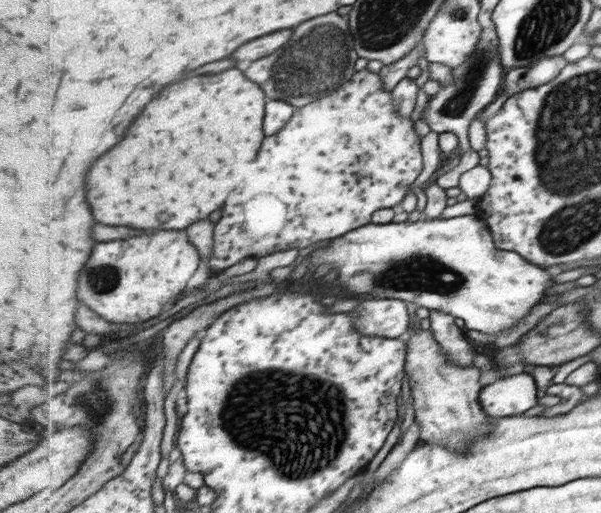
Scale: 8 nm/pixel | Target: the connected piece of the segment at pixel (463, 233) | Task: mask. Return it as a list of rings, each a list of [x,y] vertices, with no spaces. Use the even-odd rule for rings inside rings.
[[[476,214],[473,215],[463,215],[461,217],[455,217],[452,219],[435,219],[428,220],[424,217],[420,221],[415,221],[415,223],[409,223],[407,220],[404,223],[389,223],[385,225],[368,224],[359,229],[351,231],[349,234],[342,235],[340,238],[330,241],[330,244],[325,244],[324,247],[317,248],[315,251],[309,253],[310,263],[307,267],[307,279],[312,279],[317,277],[323,271],[328,271],[332,269],[335,273],[341,275],[339,277],[339,283],[343,285],[343,289],[347,289],[349,293],[361,297],[361,301],[365,299],[402,299],[403,301],[410,301],[418,306],[426,307],[428,310],[442,311],[443,313],[448,313],[453,317],[461,318],[465,323],[465,330],[474,329],[487,334],[490,339],[494,339],[505,329],[511,329],[515,327],[523,317],[529,315],[529,311],[539,305],[539,303],[546,303],[550,301],[550,297],[547,297],[547,289],[553,287],[553,282],[551,282],[551,275],[545,267],[539,266],[529,260],[525,259],[520,253],[516,251],[505,251],[496,246],[496,242],[493,238],[492,232],[488,223],[479,218]]]

